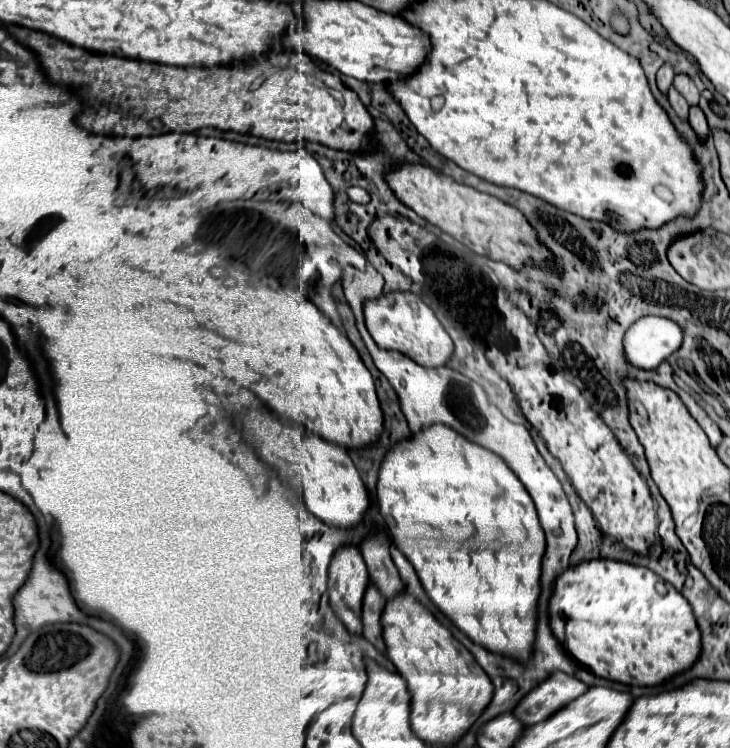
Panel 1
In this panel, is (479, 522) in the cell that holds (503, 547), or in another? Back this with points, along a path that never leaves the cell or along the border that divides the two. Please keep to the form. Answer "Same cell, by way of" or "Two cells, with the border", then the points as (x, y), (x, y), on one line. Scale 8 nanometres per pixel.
Same cell, by way of (494, 545)

